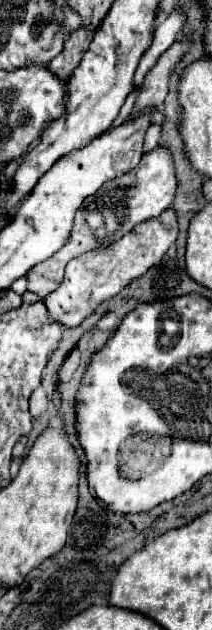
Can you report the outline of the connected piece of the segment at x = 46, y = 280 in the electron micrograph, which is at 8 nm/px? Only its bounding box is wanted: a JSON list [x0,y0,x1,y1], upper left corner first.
[28,232,102,300]

